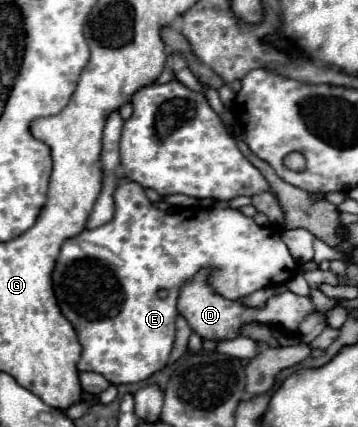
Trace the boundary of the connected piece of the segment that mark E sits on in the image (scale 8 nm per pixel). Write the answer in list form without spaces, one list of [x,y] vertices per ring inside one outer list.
[[[119,178],[119,184],[117,184],[117,190],[115,190],[115,218],[105,224],[105,226],[99,226],[95,230],[83,230],[79,236],[75,238],[69,238],[65,240],[65,244],[61,246],[61,254],[57,258],[57,264],[55,264],[55,270],[53,270],[53,290],[55,290],[55,296],[57,296],[57,302],[61,298],[61,312],[63,316],[73,324],[73,328],[77,330],[77,336],[79,336],[79,342],[83,346],[83,354],[81,354],[81,360],[77,364],[79,372],[97,372],[101,376],[105,376],[111,384],[135,384],[135,382],[145,382],[147,378],[151,378],[155,372],[159,372],[161,368],[165,368],[167,360],[169,360],[169,352],[171,352],[171,346],[173,346],[173,338],[175,338],[175,318],[177,318],[177,296],[179,296],[179,286],[189,280],[199,268],[203,266],[215,266],[217,268],[217,292],[229,300],[237,300],[237,298],[243,298],[243,296],[249,296],[251,292],[259,290],[259,288],[265,288],[265,286],[279,286],[279,284],[285,284],[287,280],[291,280],[299,266],[297,262],[291,258],[285,242],[281,240],[281,234],[277,228],[273,226],[257,226],[253,218],[245,216],[241,210],[235,210],[235,208],[213,208],[209,212],[203,212],[203,214],[195,214],[193,210],[179,210],[179,212],[161,212],[157,210],[157,218],[155,216],[149,216],[147,212],[155,212],[157,208],[149,202],[149,198],[145,196],[145,190],[135,184],[135,182],[129,182],[127,178]]]

